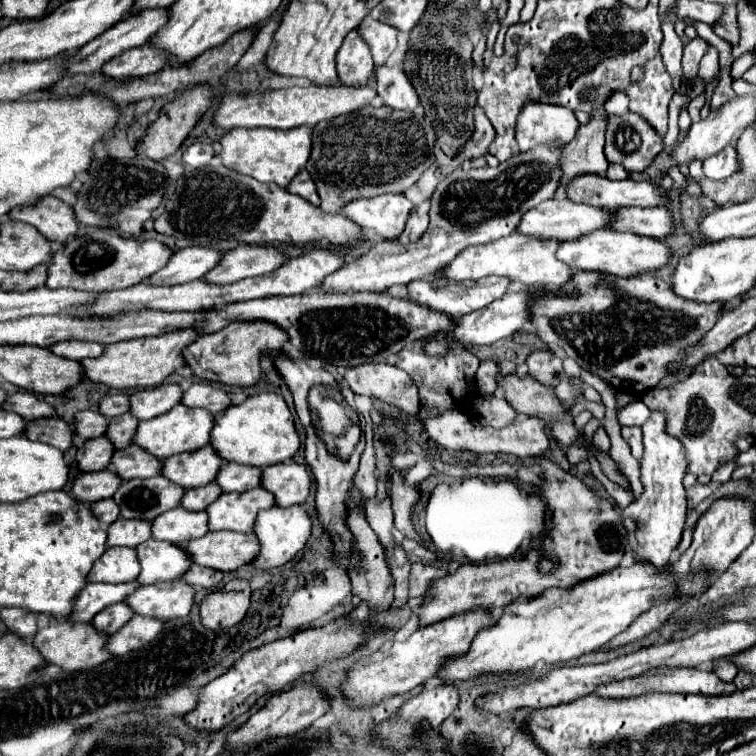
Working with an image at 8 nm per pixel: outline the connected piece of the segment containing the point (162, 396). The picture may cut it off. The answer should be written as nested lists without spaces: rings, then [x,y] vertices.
[[[161,384],[155,388],[139,390],[131,396],[131,414],[139,420],[151,420],[177,406],[181,396],[183,388],[179,384]]]

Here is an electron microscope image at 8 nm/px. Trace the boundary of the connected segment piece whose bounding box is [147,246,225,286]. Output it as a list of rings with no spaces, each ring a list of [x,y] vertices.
[[[191,246],[177,250],[169,264],[155,272],[147,284],[153,286],[175,286],[175,284],[185,284],[203,278],[207,272],[211,272],[219,262],[221,256],[225,256],[223,250],[207,248],[207,246]]]

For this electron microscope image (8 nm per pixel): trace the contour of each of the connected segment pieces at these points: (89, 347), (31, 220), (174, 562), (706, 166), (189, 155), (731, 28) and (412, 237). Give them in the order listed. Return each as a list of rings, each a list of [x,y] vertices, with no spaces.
[[[65,340],[57,342],[49,348],[53,354],[69,360],[83,360],[83,358],[97,358],[103,354],[103,346],[99,342],[79,342],[79,340]]]
[[[43,196],[37,204],[33,204],[33,208],[13,208],[9,218],[35,226],[47,240],[55,242],[65,242],[69,236],[77,234],[73,208],[55,196]]]
[[[147,540],[137,546],[139,562],[141,562],[141,584],[155,584],[181,578],[193,564],[185,548],[175,544],[165,544],[159,540]]]
[[[725,148],[717,156],[711,156],[703,162],[703,172],[711,180],[725,180],[739,170],[739,160],[735,148]]]
[[[195,142],[183,152],[183,162],[191,168],[203,168],[209,164],[209,160],[215,156],[215,150],[207,142]]]
[[[735,4],[723,6],[721,20],[717,20],[717,24],[713,24],[713,32],[717,36],[721,36],[723,40],[727,40],[731,46],[735,46],[739,42],[739,26],[737,26]]]
[[[425,200],[413,208],[413,212],[409,214],[409,220],[405,224],[405,232],[401,232],[401,236],[399,236],[401,244],[417,242],[423,236],[423,232],[427,230],[427,224],[429,224],[429,208],[431,208],[431,200]]]

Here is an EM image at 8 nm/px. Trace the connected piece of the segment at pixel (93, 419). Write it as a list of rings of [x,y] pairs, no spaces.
[[[83,410],[83,412],[75,414],[75,434],[79,434],[83,440],[105,434],[107,424],[109,424],[107,418],[95,410]]]

